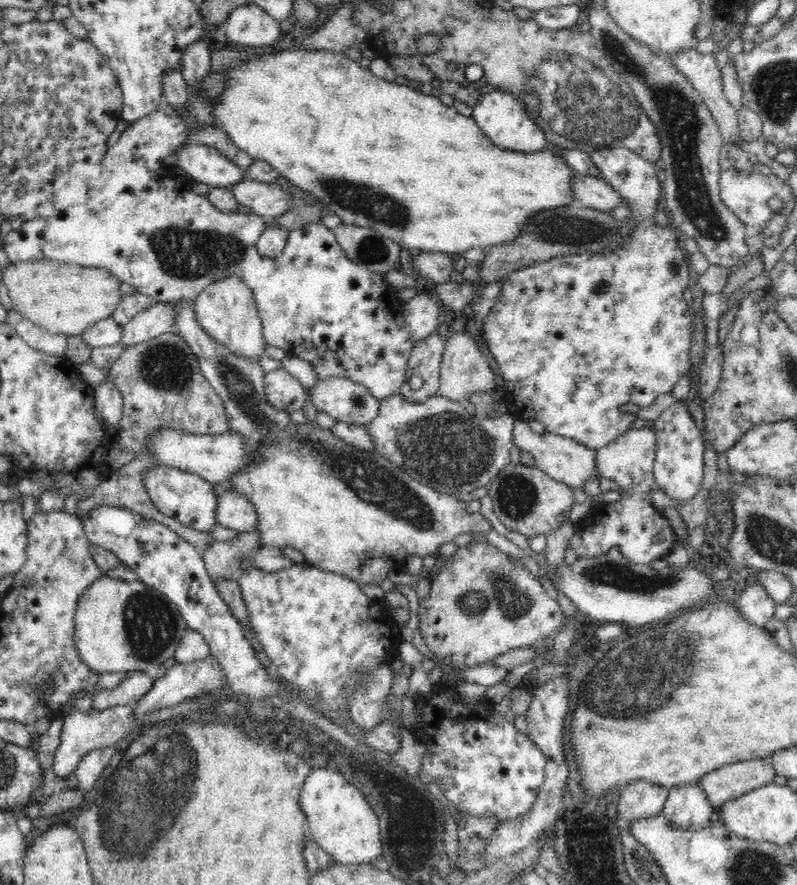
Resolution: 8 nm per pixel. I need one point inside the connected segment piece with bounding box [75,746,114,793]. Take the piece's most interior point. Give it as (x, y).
(91, 766)

